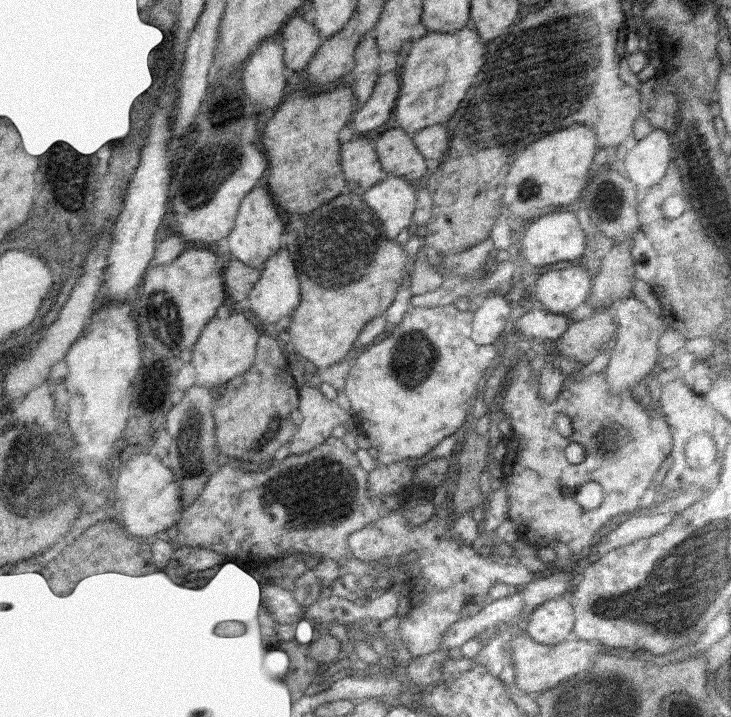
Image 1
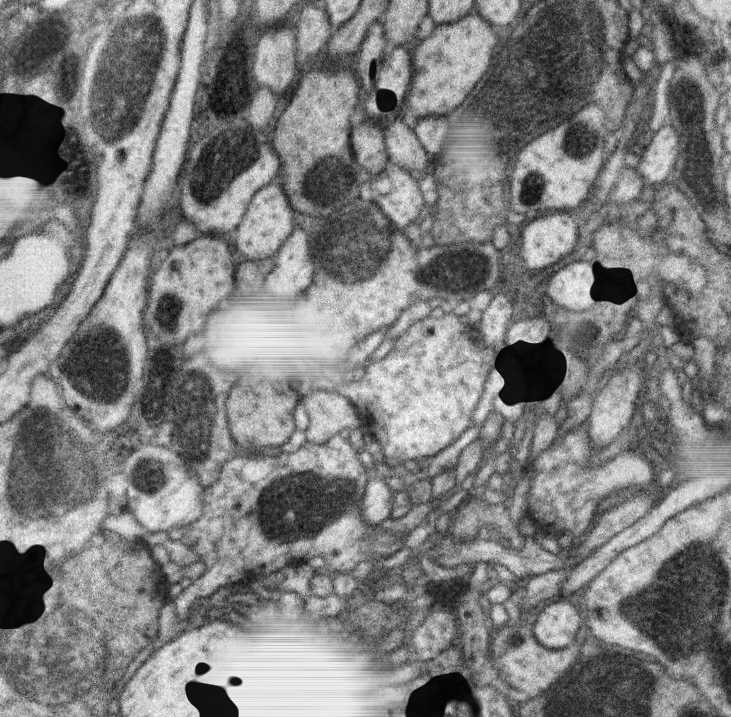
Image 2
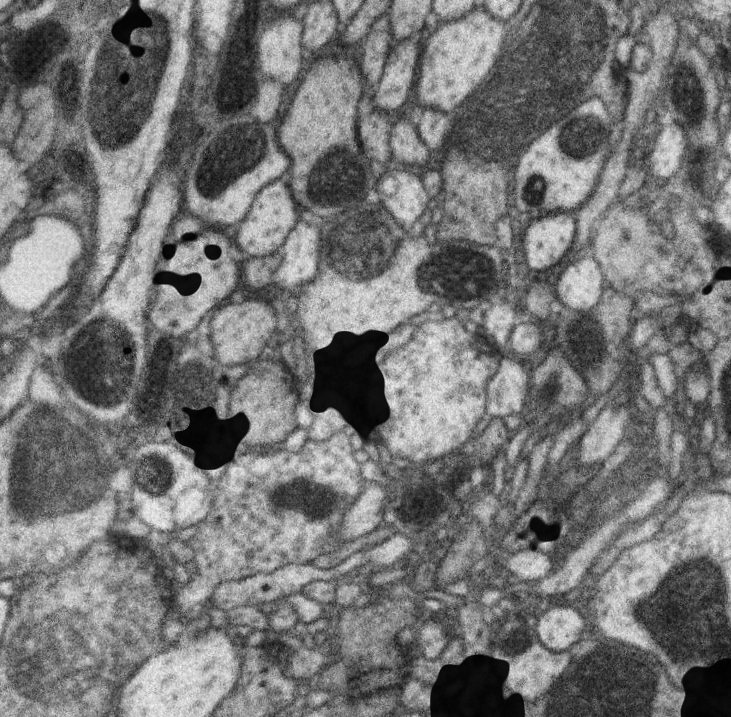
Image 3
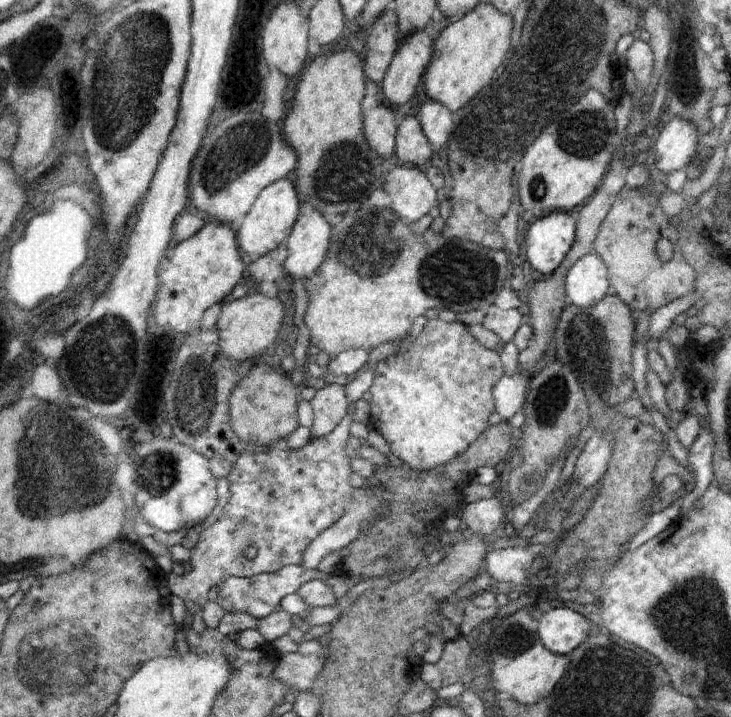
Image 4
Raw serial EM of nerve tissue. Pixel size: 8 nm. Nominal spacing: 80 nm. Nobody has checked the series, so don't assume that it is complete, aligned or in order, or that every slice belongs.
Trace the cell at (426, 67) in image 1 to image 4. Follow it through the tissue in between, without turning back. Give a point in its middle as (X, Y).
(470, 50)

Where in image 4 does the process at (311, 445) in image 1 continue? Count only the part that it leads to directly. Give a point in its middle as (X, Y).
(330, 405)

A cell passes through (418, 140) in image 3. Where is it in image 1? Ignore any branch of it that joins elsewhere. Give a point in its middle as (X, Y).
(397, 150)

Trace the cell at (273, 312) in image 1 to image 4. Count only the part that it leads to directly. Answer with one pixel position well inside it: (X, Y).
(309, 243)

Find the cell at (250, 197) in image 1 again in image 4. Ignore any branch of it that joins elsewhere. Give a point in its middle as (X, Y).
(274, 212)

